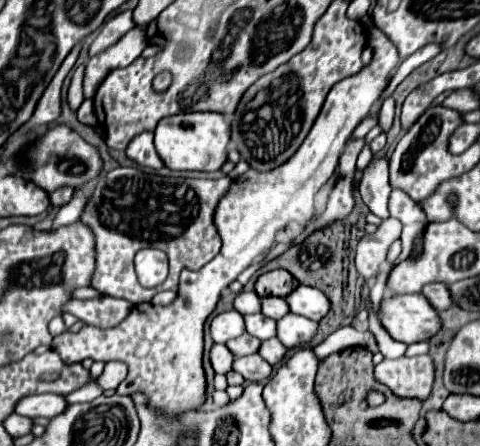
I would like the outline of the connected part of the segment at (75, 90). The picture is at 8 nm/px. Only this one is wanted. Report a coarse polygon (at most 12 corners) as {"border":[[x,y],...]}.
{"border":[[84,65],[76,67],[70,81],[68,105],[72,113],[84,101]]}

